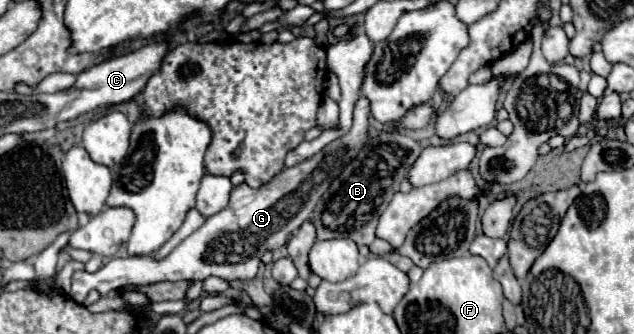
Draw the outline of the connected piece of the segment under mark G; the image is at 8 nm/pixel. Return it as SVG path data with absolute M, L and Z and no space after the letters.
M361 96L355 104L353 126L351 130L327 144L319 154L309 160L303 160L291 168L281 170L271 182L253 190L247 184L231 190L231 200L225 210L209 216L205 224L187 236L169 256L157 260L155 256L127 256L113 258L109 266L99 268L99 272L75 272L71 278L69 298L77 304L83 304L91 290L99 290L101 294L111 294L125 286L149 286L157 282L175 282L175 280L205 280L209 276L223 278L227 282L233 280L251 280L257 274L261 256L265 250L275 250L285 244L285 236L291 236L303 222L309 220L309 212L313 204L323 196L325 188L341 174L341 168L351 160L369 140L369 102Z

